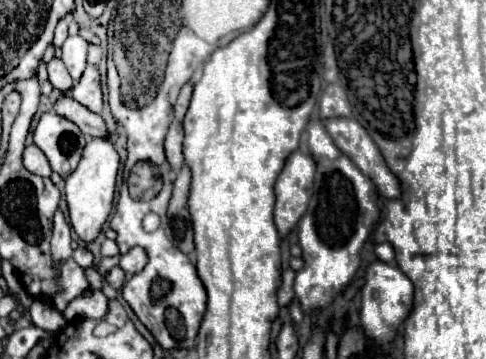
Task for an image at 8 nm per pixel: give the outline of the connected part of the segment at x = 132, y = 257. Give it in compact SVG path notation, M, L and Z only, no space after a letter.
M131 248L127 254L121 256L121 262L119 262L119 266L129 274L141 272L145 264L147 264L147 252L143 248Z

